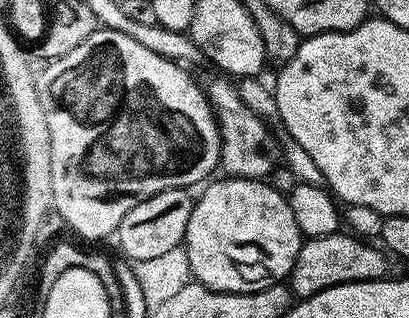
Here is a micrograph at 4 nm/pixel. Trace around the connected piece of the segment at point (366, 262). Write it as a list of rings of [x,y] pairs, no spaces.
[[[340,231],[333,235],[308,237],[303,242],[301,251],[291,268],[289,288],[292,298],[312,297],[329,287],[348,285],[358,281],[382,281],[388,276],[387,261],[389,257],[382,248],[376,247],[350,232]]]

